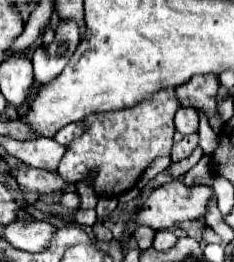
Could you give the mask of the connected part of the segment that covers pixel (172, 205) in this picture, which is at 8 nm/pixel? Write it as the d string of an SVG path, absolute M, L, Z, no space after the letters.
M174 178L168 184L156 188L148 196L148 200L144 202L142 210L136 214L136 226L144 224L144 226L150 226L152 230L164 230L164 228L182 224L186 220L200 220L200 218L204 218L212 196L214 196L214 190L210 186L204 186L204 184L186 186L180 178Z

